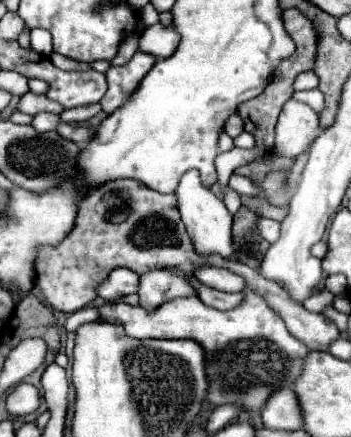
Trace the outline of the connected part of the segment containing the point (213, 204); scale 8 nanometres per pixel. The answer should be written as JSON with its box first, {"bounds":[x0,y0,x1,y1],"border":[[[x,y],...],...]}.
{"bounds":[176,170,232,256],"border":[[[190,170],[182,176],[178,188],[176,188],[176,198],[178,198],[178,210],[182,216],[182,222],[188,230],[188,236],[194,242],[194,248],[200,254],[210,254],[216,252],[220,256],[232,256],[232,214],[224,206],[222,198],[216,196],[210,188],[206,188],[200,180],[200,174]]]}

